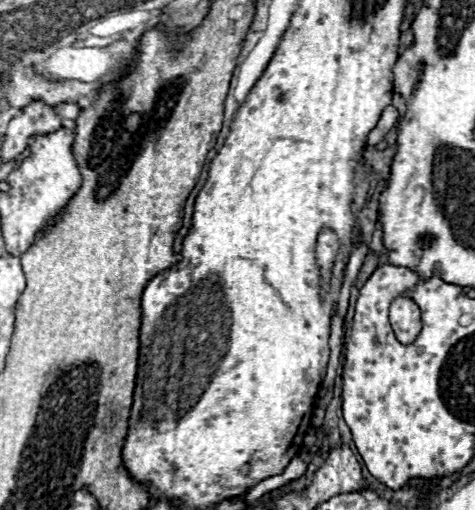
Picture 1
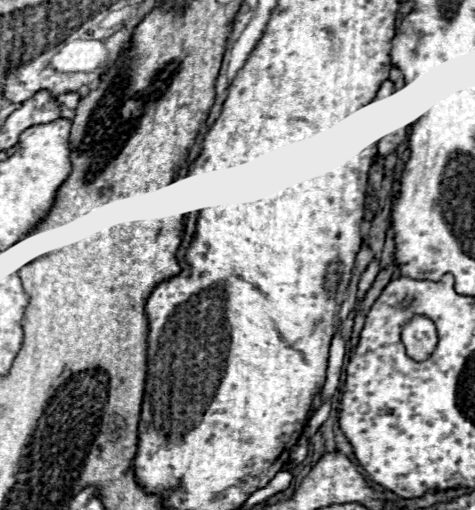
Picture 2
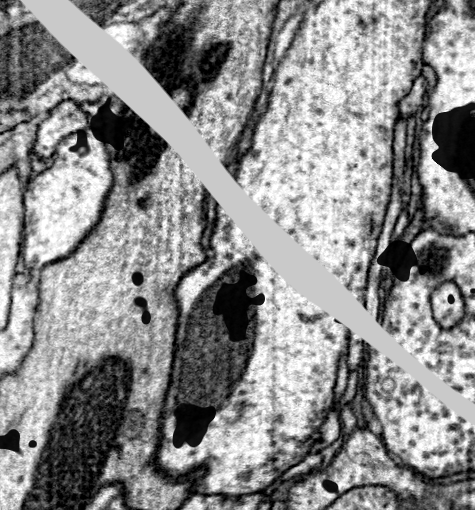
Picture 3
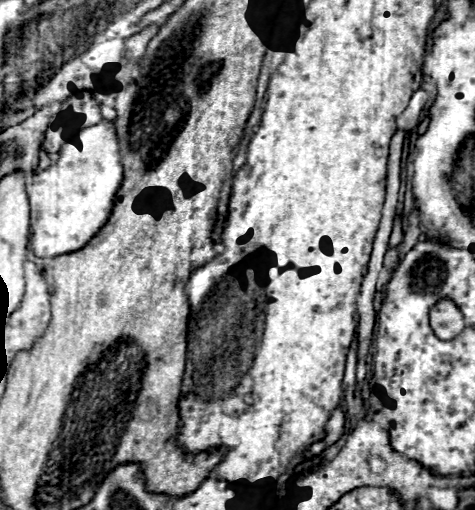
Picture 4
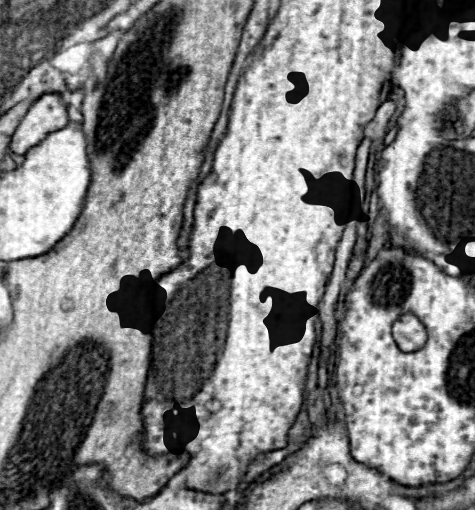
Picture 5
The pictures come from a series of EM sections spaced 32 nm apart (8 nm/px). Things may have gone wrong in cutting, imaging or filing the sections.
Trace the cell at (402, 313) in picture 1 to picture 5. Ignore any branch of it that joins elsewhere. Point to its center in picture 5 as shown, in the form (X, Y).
(410, 335)

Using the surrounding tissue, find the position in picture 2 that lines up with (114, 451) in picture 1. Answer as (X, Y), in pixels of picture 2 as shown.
(121, 461)

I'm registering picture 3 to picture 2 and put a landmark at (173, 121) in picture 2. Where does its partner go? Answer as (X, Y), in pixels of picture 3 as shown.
(220, 113)

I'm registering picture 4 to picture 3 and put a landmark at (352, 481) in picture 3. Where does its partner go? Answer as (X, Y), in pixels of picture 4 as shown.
(356, 481)

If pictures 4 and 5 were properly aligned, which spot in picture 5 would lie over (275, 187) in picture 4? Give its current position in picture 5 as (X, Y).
(240, 195)

